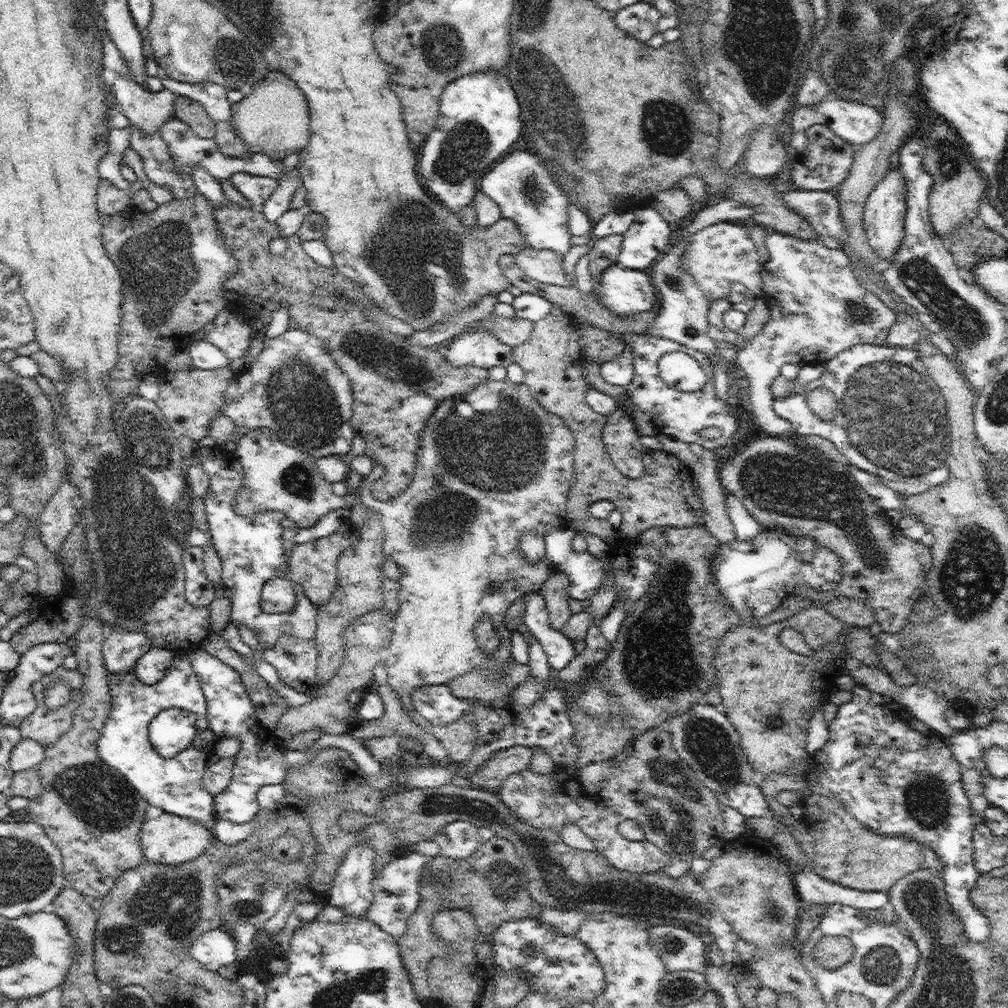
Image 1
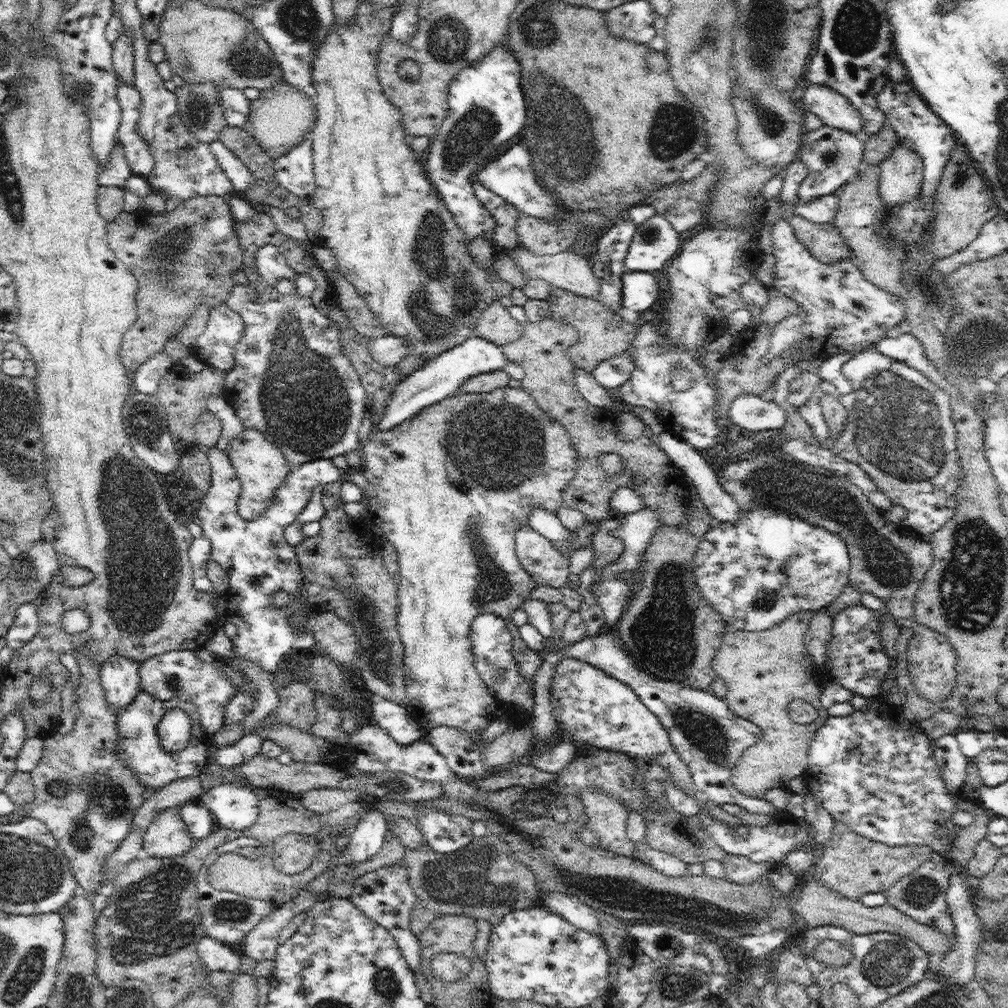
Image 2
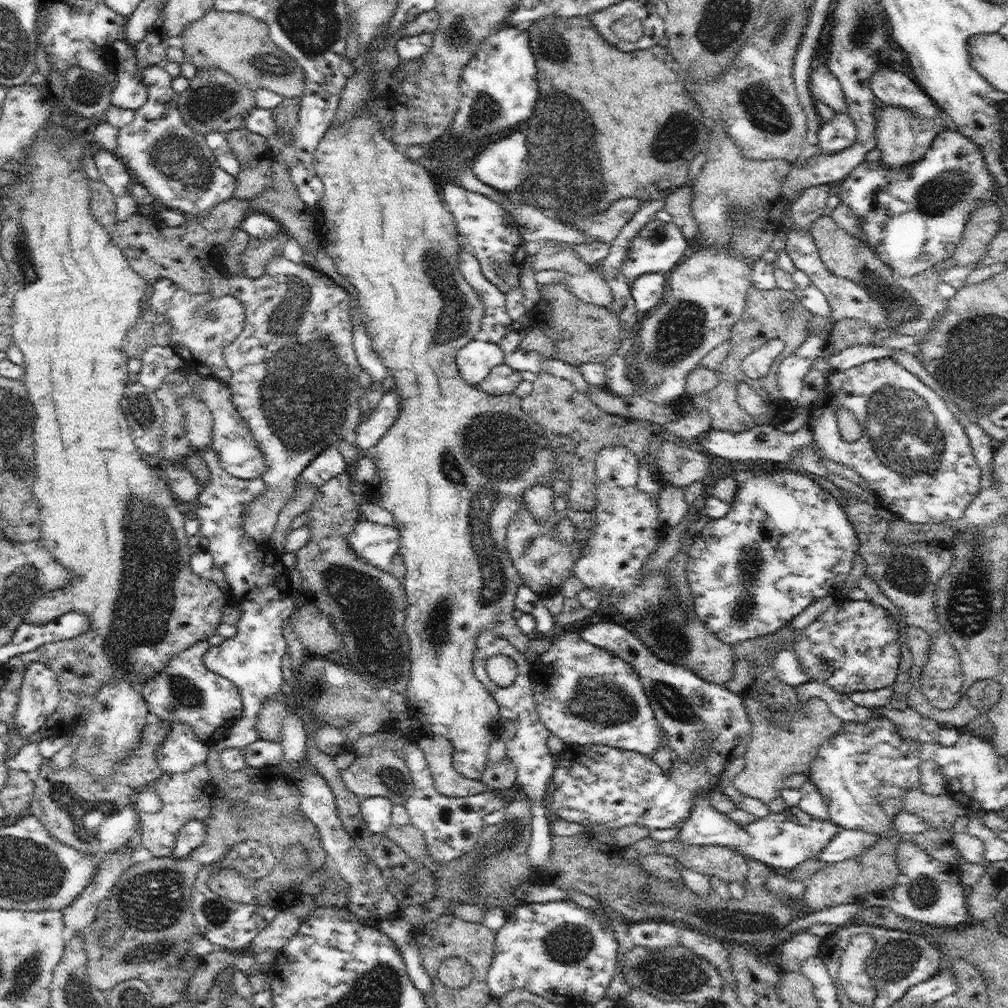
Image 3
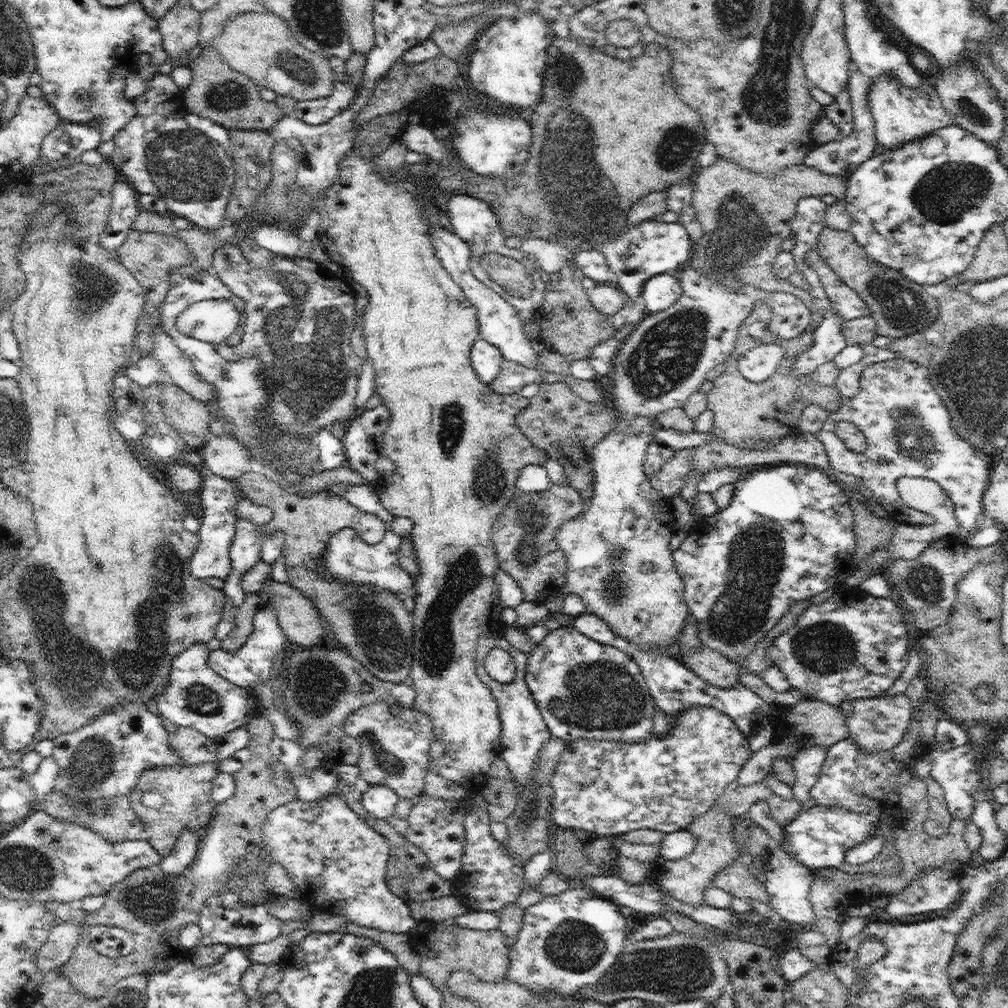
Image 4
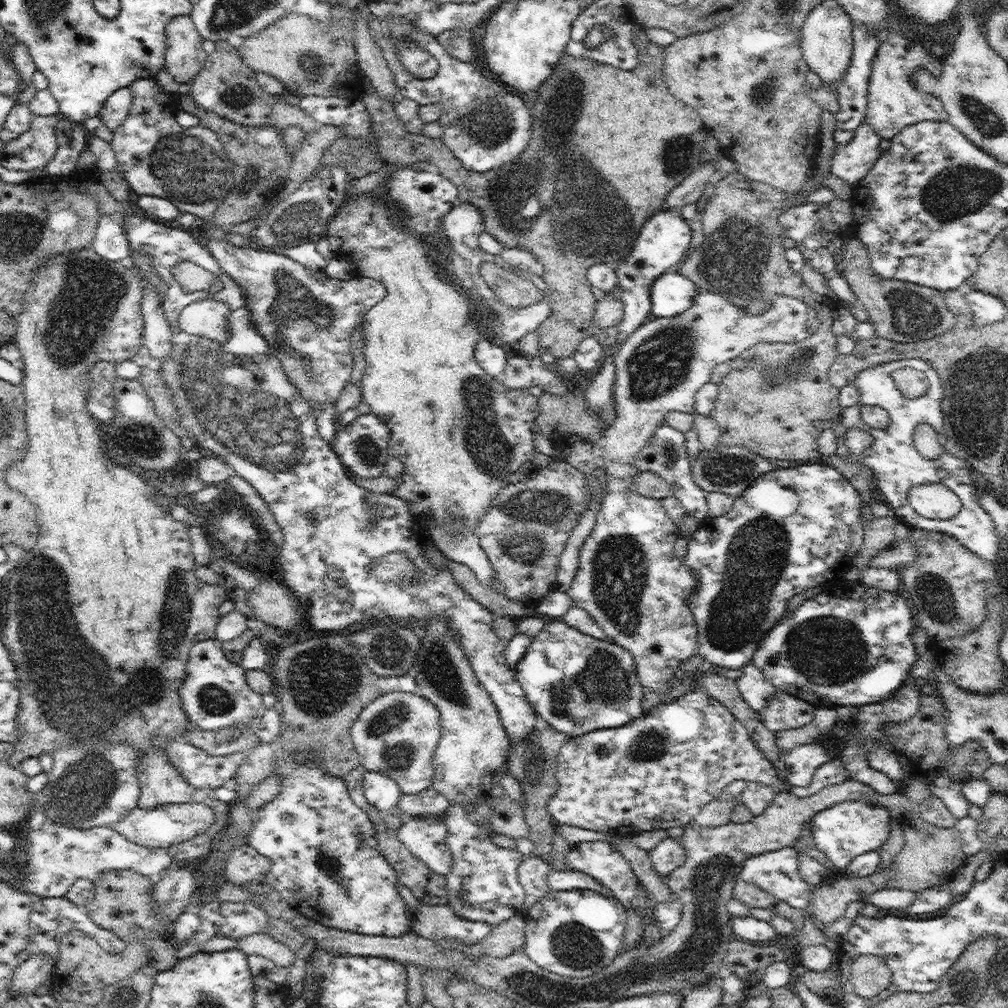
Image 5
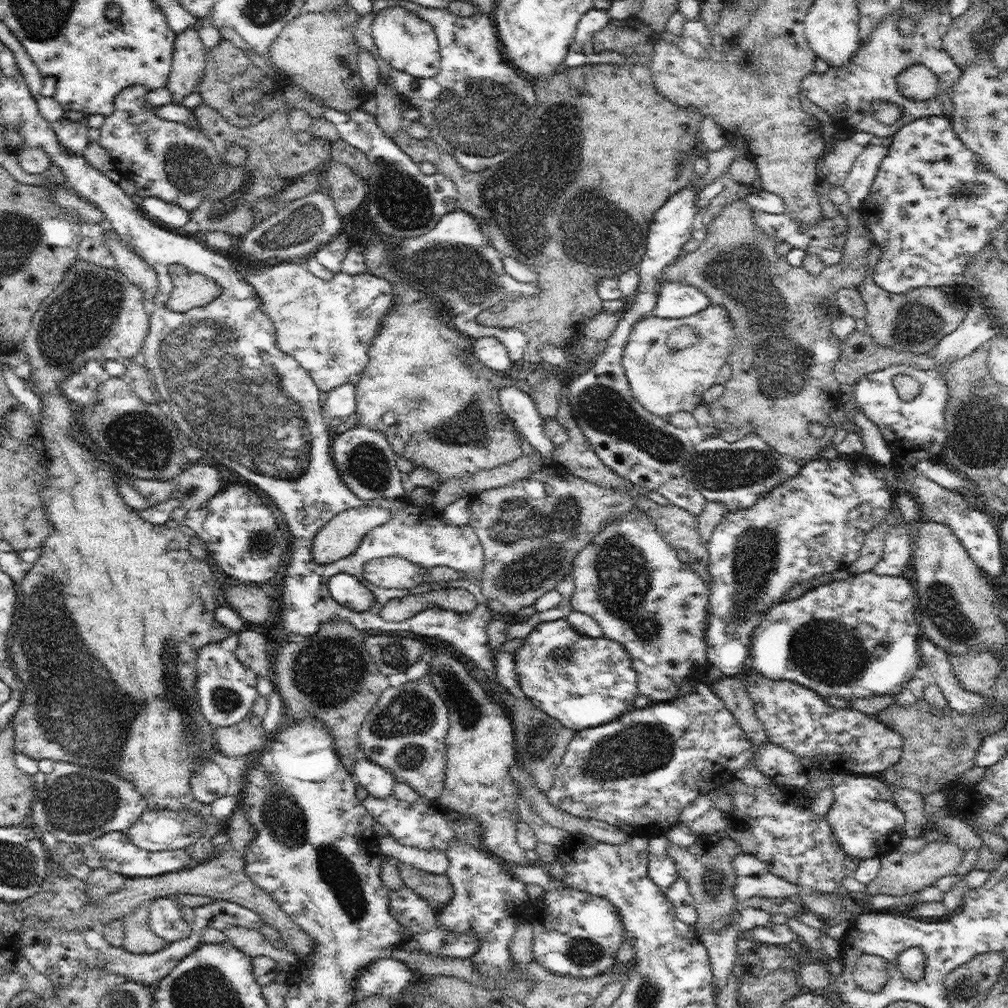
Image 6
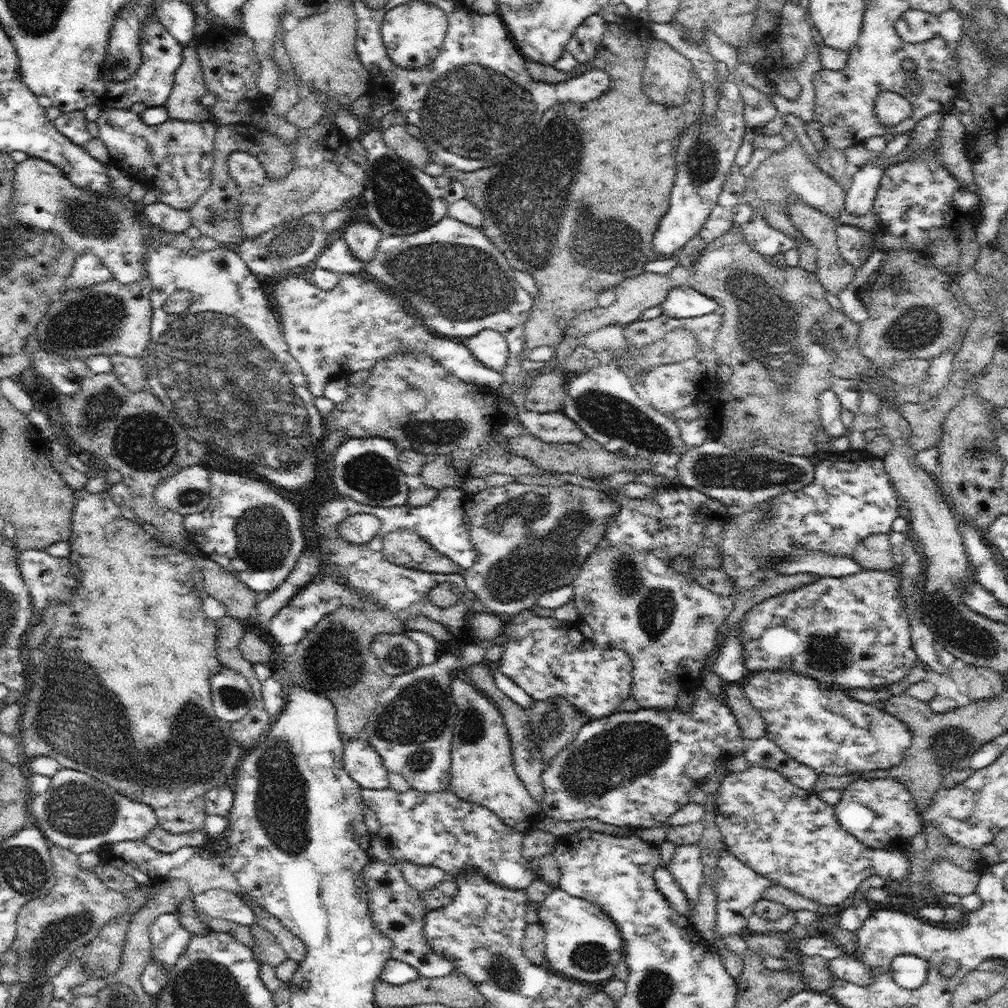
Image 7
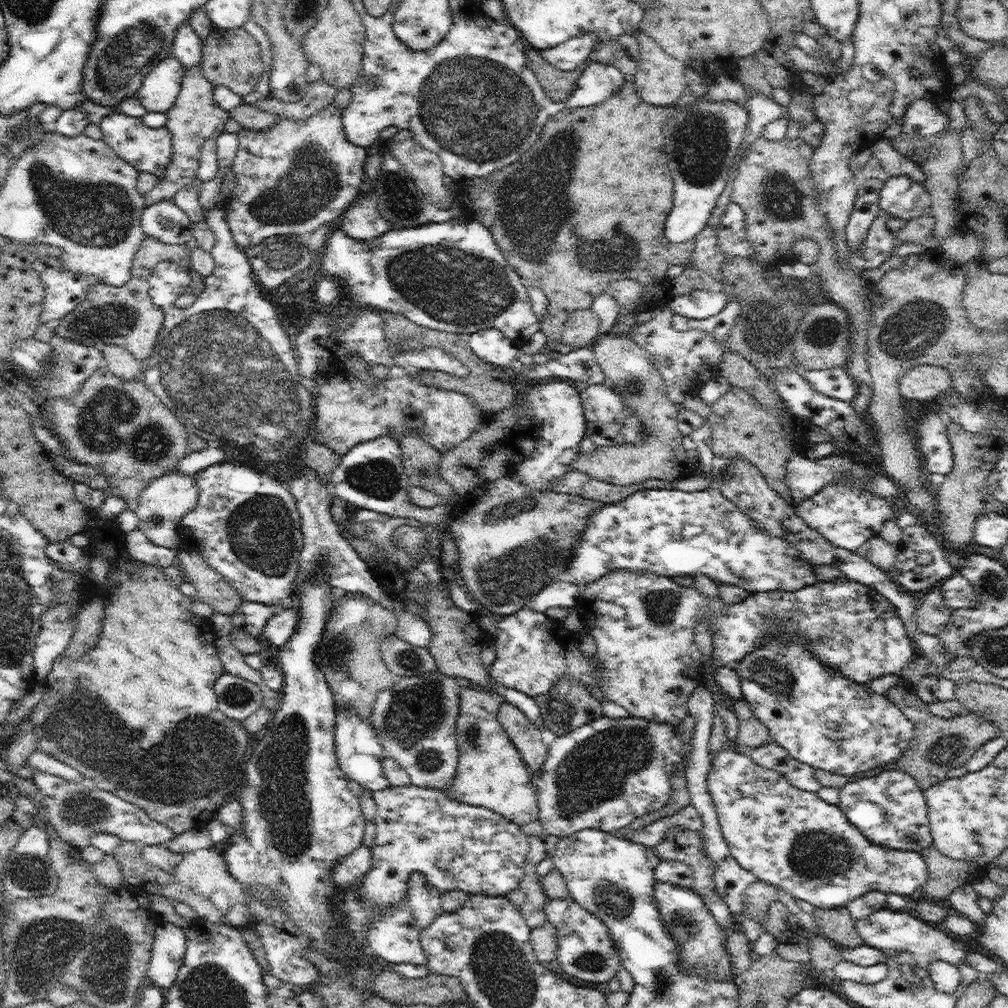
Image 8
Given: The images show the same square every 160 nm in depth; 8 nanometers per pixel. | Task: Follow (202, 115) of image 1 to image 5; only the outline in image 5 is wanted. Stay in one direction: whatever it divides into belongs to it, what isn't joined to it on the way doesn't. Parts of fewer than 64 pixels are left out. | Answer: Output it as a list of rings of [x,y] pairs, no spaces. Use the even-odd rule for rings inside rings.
[[[220,40],[215,43],[216,48],[207,55],[204,68],[190,82],[191,91],[189,94],[200,108],[241,125],[270,126],[277,132],[282,132],[288,125],[304,126],[306,124],[306,133],[318,128],[317,120],[307,115],[299,105],[289,104],[282,95],[276,96],[263,89],[258,84],[257,73],[243,61],[241,54],[227,40]]]

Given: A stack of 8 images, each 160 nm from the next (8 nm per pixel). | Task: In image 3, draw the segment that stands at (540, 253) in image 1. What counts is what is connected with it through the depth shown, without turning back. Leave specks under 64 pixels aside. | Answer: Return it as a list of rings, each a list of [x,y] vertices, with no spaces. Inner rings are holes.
[[[592,267],[586,272],[565,272],[568,276],[560,283],[568,284],[571,291],[582,301],[608,307],[613,301],[610,285],[601,277],[601,274]]]

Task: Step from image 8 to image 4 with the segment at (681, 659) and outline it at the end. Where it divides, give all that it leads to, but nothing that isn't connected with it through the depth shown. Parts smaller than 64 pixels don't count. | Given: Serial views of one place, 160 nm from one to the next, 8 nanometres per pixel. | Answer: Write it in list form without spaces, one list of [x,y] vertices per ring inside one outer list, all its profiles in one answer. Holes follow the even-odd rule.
[[[688,264],[683,268],[688,268],[688,270],[686,270],[686,272],[682,272],[682,270],[680,270],[677,273],[683,290],[682,296],[670,308],[663,310],[662,312],[645,316],[642,319],[642,322],[637,324],[634,332],[630,333],[628,340],[620,346],[617,355],[615,356],[612,368],[613,372],[610,375],[612,383],[614,383],[611,385],[612,403],[610,401],[609,404],[616,412],[618,424],[616,424],[616,428],[608,434],[608,437],[604,438],[604,440],[600,440],[600,442],[594,446],[594,450],[592,450],[591,470],[595,473],[595,485],[591,503],[584,511],[584,515],[580,516],[580,519],[560,525],[555,534],[558,546],[563,550],[568,564],[566,582],[561,588],[561,593],[564,595],[576,593],[581,600],[584,601],[587,610],[602,618],[602,620],[605,620],[613,632],[619,634],[622,638],[625,638],[630,642],[635,642],[640,648],[657,650],[664,654],[668,652],[666,648],[670,648],[670,645],[678,642],[677,638],[682,634],[682,628],[684,628],[684,625],[686,624],[689,608],[685,601],[685,584],[678,574],[676,565],[674,564],[673,551],[670,550],[670,538],[672,538],[673,534],[677,530],[673,521],[672,502],[670,497],[662,496],[660,492],[651,485],[651,482],[645,473],[644,466],[646,452],[648,451],[648,447],[650,447],[650,443],[652,443],[652,440],[656,435],[656,431],[659,428],[657,424],[657,416],[671,409],[683,408],[686,405],[688,398],[690,398],[692,394],[696,393],[696,391],[701,388],[701,385],[707,380],[706,375],[708,372],[710,372],[710,370],[712,370],[717,364],[725,363],[729,358],[731,358],[732,351],[736,346],[740,325],[743,324],[745,318],[748,318],[748,315],[752,312],[754,305],[758,301],[762,301],[762,303],[766,303],[766,305],[770,307],[771,318],[767,330],[769,332],[773,332],[782,340],[792,340],[792,338],[800,336],[807,330],[809,324],[812,322],[811,305],[797,295],[780,291],[768,292],[754,288],[749,284],[743,284],[739,290],[731,290],[731,288],[722,286],[715,280],[708,278],[705,274],[694,270],[691,266],[688,266]]]

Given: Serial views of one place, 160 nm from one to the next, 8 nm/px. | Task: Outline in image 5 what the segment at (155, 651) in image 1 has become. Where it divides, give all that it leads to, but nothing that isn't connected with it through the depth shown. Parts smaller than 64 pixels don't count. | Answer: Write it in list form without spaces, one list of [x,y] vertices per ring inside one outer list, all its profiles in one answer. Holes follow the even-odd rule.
[[[208,638],[193,645],[190,652],[186,678],[179,690],[190,725],[207,731],[257,724],[255,717],[263,704],[262,695],[250,688],[246,671],[224,656],[222,642]]]

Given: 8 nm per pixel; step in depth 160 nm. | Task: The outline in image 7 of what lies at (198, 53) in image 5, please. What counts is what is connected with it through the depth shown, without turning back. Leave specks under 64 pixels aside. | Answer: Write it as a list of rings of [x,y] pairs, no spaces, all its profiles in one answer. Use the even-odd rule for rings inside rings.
[[[195,38],[183,48],[183,61],[175,72],[174,84],[165,102],[168,116],[172,120],[204,122],[211,118],[209,107],[201,105],[201,98],[207,93],[196,48],[202,39]]]

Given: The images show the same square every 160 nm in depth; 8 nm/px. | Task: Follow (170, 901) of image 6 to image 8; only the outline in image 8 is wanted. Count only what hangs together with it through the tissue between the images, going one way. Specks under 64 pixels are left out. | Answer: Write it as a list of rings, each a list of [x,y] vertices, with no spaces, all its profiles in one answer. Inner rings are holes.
[[[160,921],[152,941],[147,980],[166,991],[174,984],[183,963],[186,934],[182,928]]]

